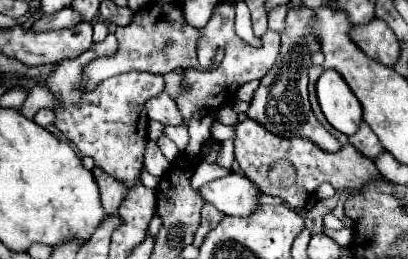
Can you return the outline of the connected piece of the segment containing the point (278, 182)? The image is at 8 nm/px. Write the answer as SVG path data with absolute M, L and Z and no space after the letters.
M250 118L240 122L236 128L234 156L244 174L264 194L280 198L294 210L304 208L304 204L314 198L314 188L318 188L322 182L330 182L338 190L362 188L366 180L376 178L380 174L374 162L362 158L362 154L358 154L358 150L354 150L354 146L350 144L346 144L336 154L328 154L308 140L302 138L284 140L280 136L274 136L268 130L264 130L264 126L260 126Z

